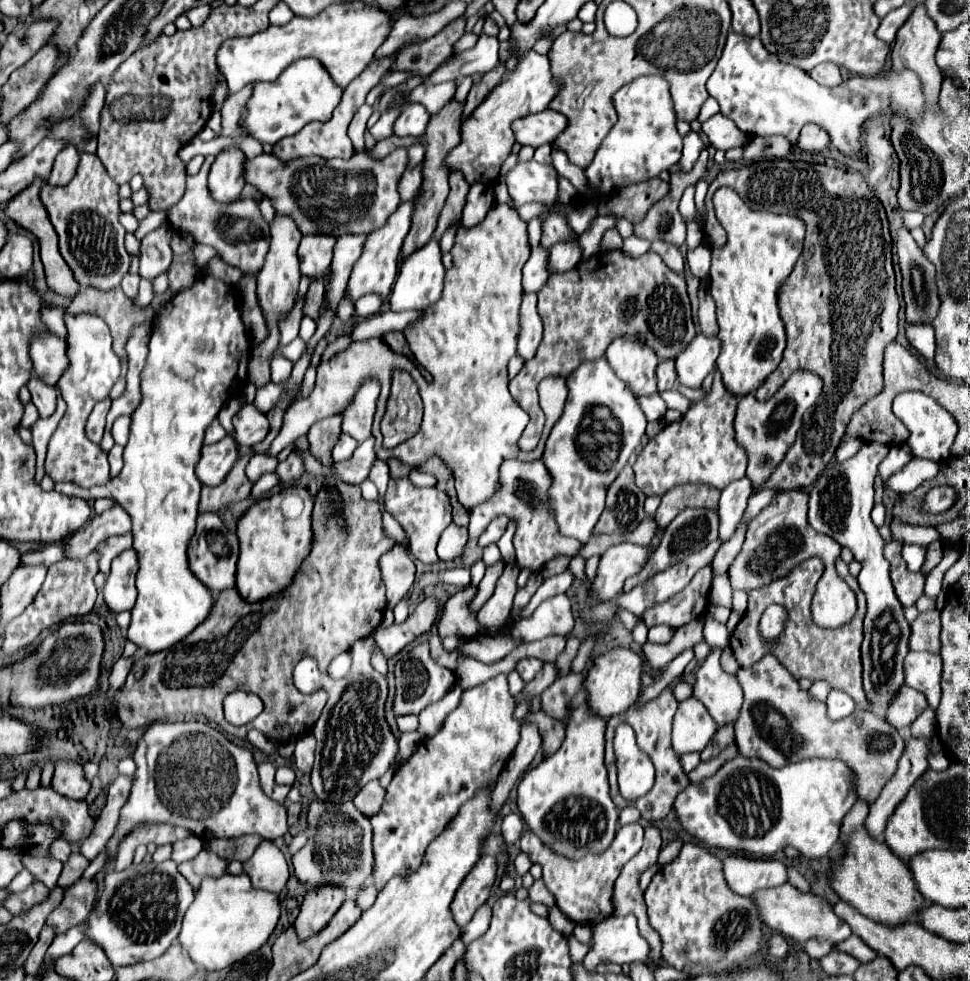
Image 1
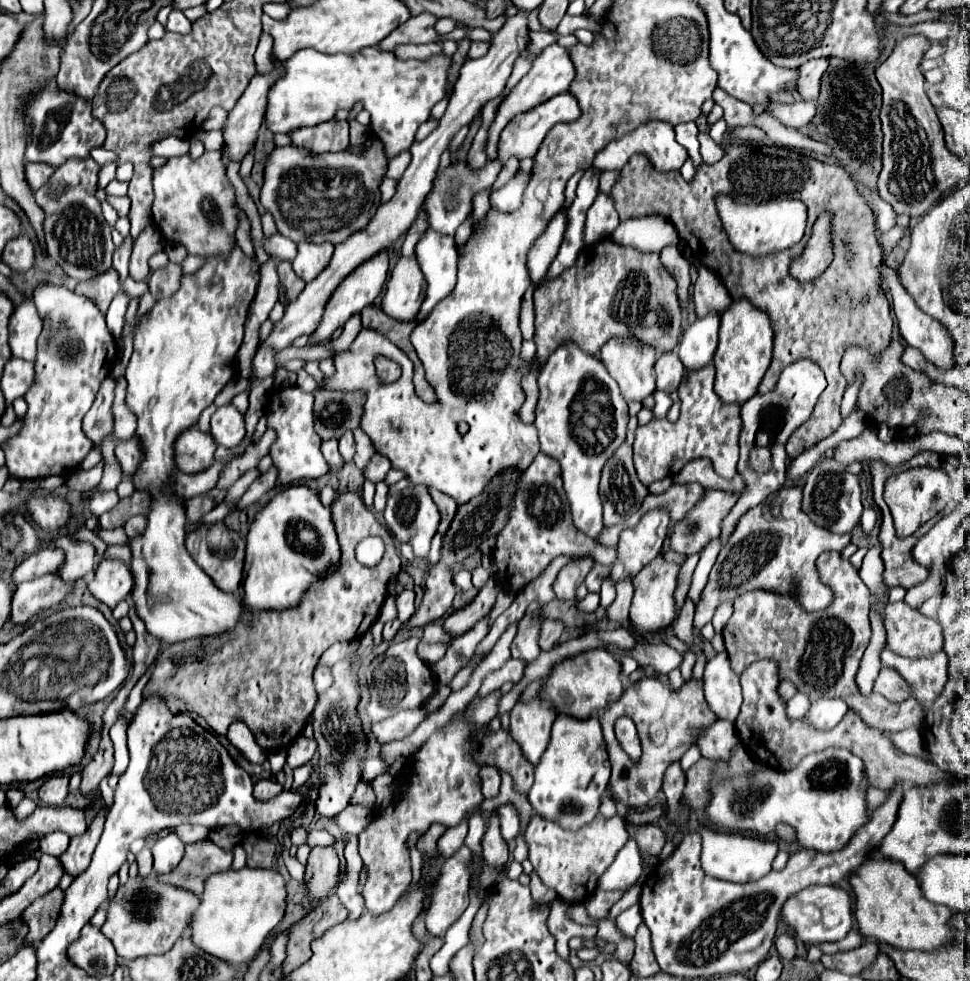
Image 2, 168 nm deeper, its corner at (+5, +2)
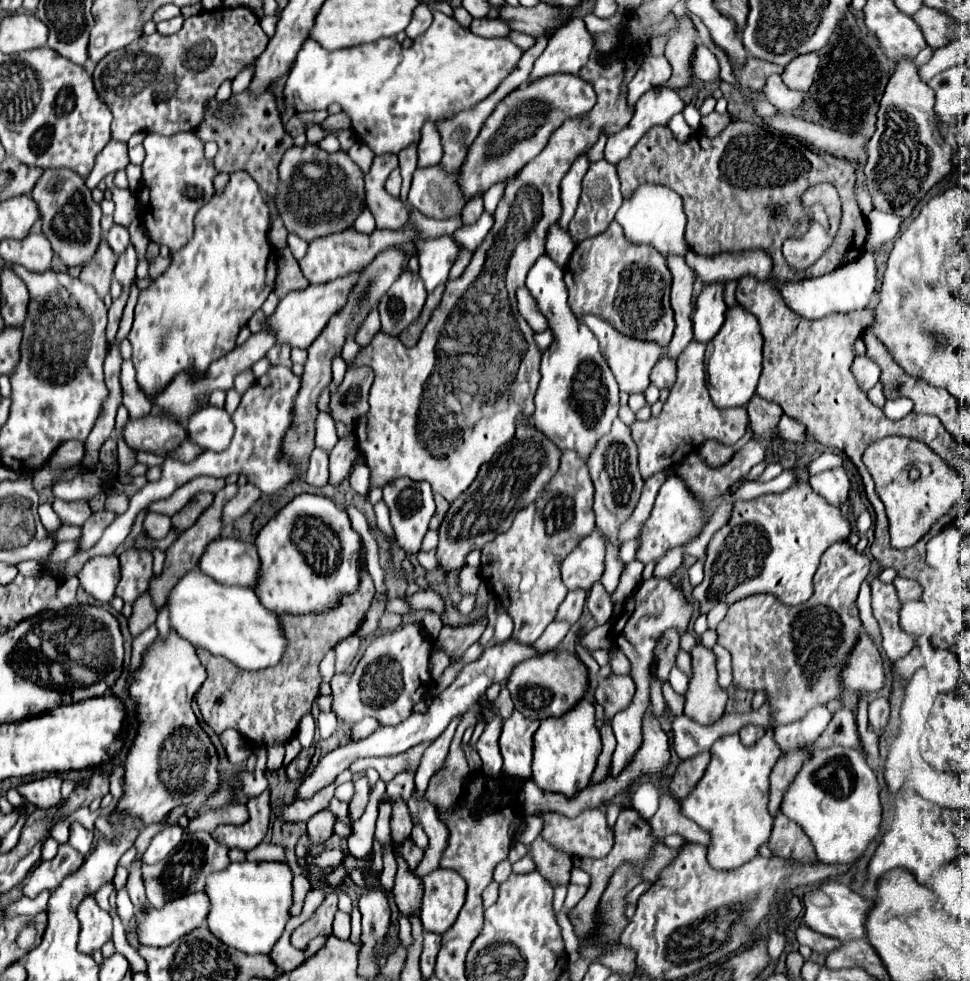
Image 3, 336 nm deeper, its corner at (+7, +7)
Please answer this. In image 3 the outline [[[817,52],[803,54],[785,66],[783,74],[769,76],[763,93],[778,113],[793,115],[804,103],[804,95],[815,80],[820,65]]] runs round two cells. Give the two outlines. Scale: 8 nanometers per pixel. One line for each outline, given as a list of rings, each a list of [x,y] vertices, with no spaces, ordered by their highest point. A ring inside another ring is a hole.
[[[817,52],[796,57],[792,63],[785,66],[784,72],[781,74],[784,84],[792,90],[806,93],[815,80],[815,74],[820,65],[819,58]]]
[[[779,74],[769,76],[763,93],[770,104],[777,108],[778,113],[783,115],[793,115],[804,103],[805,93],[788,88]]]

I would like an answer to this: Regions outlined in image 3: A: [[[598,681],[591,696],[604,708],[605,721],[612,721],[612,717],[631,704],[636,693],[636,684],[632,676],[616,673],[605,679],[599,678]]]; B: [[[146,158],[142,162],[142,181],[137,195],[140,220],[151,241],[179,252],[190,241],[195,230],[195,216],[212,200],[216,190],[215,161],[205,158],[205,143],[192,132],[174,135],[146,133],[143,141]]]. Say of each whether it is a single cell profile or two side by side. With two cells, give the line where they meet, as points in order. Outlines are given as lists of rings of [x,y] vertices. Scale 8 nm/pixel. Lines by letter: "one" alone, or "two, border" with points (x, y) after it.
A: one
B: one

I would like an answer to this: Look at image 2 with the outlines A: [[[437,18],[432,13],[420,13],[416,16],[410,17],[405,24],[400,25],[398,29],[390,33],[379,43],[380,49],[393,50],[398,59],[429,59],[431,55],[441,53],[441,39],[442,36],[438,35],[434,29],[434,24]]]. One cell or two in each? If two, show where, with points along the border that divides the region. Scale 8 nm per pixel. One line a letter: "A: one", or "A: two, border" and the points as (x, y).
A: two, border (439, 42), (400, 43), (392, 49)

